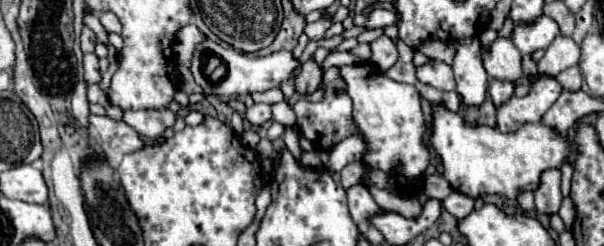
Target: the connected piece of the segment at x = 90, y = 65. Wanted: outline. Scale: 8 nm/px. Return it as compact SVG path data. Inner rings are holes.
M84 54L84 78L86 78L86 82L96 82L96 84L100 82L96 54Z

